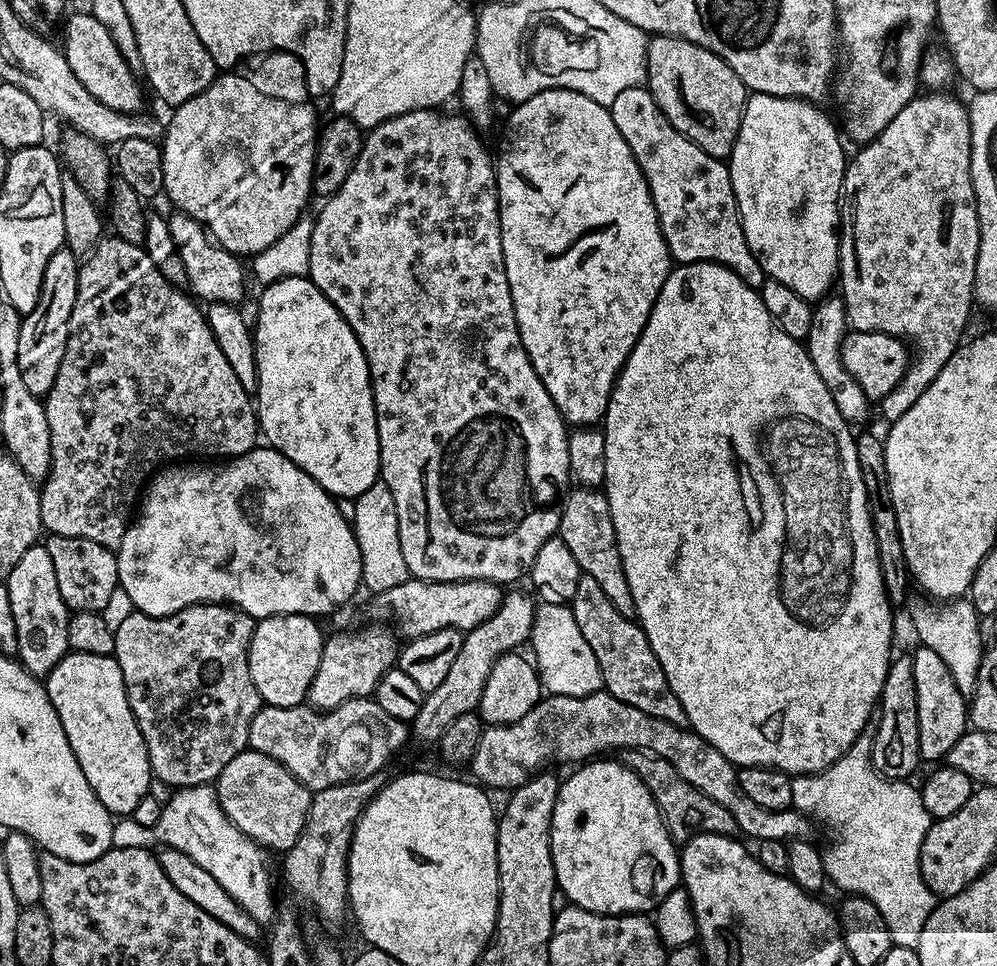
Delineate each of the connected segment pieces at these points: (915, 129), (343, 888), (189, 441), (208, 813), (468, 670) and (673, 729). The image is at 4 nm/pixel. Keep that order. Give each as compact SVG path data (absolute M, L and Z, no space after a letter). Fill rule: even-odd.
M932 90L923 96L917 95L894 117L894 122L882 130L882 134L876 140L863 145L856 157L847 161L844 170L844 191L842 193L842 231L840 233L840 270L838 273L838 292L844 297L844 309L848 315L848 323L853 332L881 332L891 336L899 336L910 345L910 359L908 361L908 372L878 402L880 412L888 422L902 418L922 394L926 394L926 386L938 378L938 370L946 366L946 362L954 355L962 343L960 335L968 324L968 315L974 309L974 289L976 286L976 263L978 262L978 246L980 245L980 223L978 222L978 210L976 209L976 195L970 178L970 150L972 149L972 135L970 134L970 118L965 101L955 100L948 96L947 91Z
M376 772L361 780L351 780L338 786L330 786L321 792L312 792L310 810L306 814L306 822L302 826L302 834L298 834L298 842L283 853L284 884L288 892L300 904L316 911L316 916L328 928L336 928L343 922L349 911L348 907L348 851L352 845L352 831L356 820L368 803L380 793L386 783L384 772Z
M115 234L105 235L96 243L96 249L83 257L79 270L78 290L74 298L74 310L70 314L62 366L58 366L58 378L54 378L54 386L48 391L48 395L43 397L46 422L50 428L52 465L39 489L40 522L43 531L53 536L90 538L90 542L98 542L115 550L120 547L128 525L133 519L138 497L146 481L157 469L169 462L184 462L189 458L212 458L208 456L231 458L246 454L251 448L257 447L258 421L253 397L242 388L233 367L219 349L201 305L183 287L171 284L162 274L162 270L158 270L158 266L150 262L148 253L141 245L126 242Z
M199 784L173 791L172 797L162 804L160 817L153 828L138 826L138 822L130 818L120 818L113 823L113 848L148 848L155 840L160 846L189 855L261 926L273 923L278 907L272 901L272 876L268 873L265 849L242 834L242 830L238 830L238 826L234 826L234 822L226 818L212 784Z
M509 591L500 608L482 626L471 628L464 633L462 650L458 650L458 658L450 666L446 678L440 685L434 686L424 697L422 710L410 721L410 736L413 741L421 740L424 744L435 745L442 738L446 726L462 718L462 714L476 712L480 707L482 690L486 686L486 678L499 656L505 656L508 652L519 649L519 644L529 643L537 605L532 604L533 597L524 592Z
M603 690L589 696L548 694L540 699L522 718L518 718L518 722L493 724L485 727L478 738L478 746L472 755L470 767L472 767L473 774L477 776L473 777L485 789L505 788L505 790L511 790L524 784L537 772L552 766L555 760L588 762L601 754L612 754L626 748L642 748L666 758L666 762L670 762L670 766L674 766L674 770L678 770L678 774L682 774L682 778L686 778L686 782L690 782L690 786L702 790L702 794L714 798L714 802L719 802L721 806L726 806L726 810L730 810L730 814L734 814L737 829L741 833L745 832L746 835L753 836L753 841L782 840L787 842L807 840L812 836L813 821L809 817L803 816L801 812L792 808L777 812L766 810L763 806L756 805L751 798L746 798L738 786L737 765L730 763L718 750L714 750L714 746L710 746L710 742L703 740L698 733L687 727L666 722L662 718L642 714L642 710L637 710L634 706L626 706L626 702L614 698Z

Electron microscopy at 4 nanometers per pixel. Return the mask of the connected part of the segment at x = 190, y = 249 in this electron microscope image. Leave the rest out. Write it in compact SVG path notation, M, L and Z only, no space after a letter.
M173 211L167 217L170 234L174 238L174 246L178 246L178 254L182 254L182 266L186 270L186 284L193 297L204 302L239 305L245 299L244 272L240 269L241 257L221 248L208 234L207 228L199 224L186 213Z

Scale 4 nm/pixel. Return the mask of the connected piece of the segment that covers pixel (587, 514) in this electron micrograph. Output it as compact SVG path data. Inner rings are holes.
M582 487L569 491L560 509L558 535L566 542L566 546L570 546L570 554L574 554L574 562L578 562L581 573L594 578L594 582L602 586L606 598L614 602L618 614L635 617L634 594L630 594L630 582L626 582L626 570L622 570L622 558L618 554L608 497L603 491Z

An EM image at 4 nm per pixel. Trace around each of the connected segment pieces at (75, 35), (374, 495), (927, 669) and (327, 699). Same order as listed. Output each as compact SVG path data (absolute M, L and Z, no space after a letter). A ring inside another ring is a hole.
M91 11L76 12L65 22L62 51L70 62L70 70L78 74L78 82L82 82L82 86L86 86L86 90L90 90L90 94L94 94L98 102L119 112L136 114L143 109L140 107L144 104L145 89L138 76L136 81L136 76L132 73L135 72L133 65L122 58L118 46L114 46L114 38L110 38L110 30L106 30L106 26L102 26L102 22L98 22Z
M383 482L370 486L360 496L355 497L356 509L350 517L353 532L356 533L358 550L362 554L361 585L375 594L402 586L409 580L406 558L402 558L402 542L398 538L398 514L394 506L394 494Z
M923 646L911 653L914 666L914 690L918 694L918 746L921 761L943 761L949 750L962 738L970 724L970 708L966 698L958 690L954 678L950 678L950 669L946 662L934 654L934 650Z
M372 622L369 625L369 628L364 628L361 632L352 632L349 636L329 635L325 639L322 658L318 662L318 670L310 682L308 691L307 703L311 707L326 713L331 708L342 706L342 702L371 697L382 674L389 672L397 663L397 633L380 622Z

